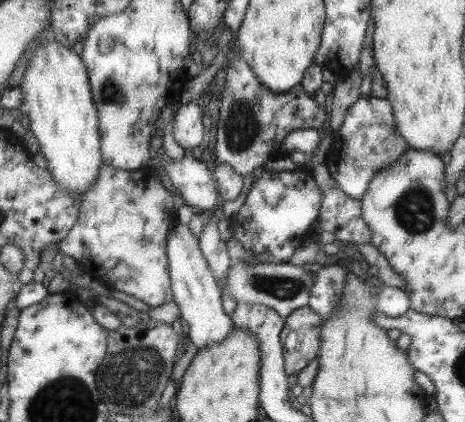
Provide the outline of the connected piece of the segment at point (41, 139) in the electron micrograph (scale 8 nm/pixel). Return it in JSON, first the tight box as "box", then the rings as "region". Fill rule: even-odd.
{"box":[17,38,102,197],"region":[[[49,38],[30,56],[19,87],[22,100],[17,109],[28,119],[30,132],[47,162],[46,172],[50,172],[58,188],[80,197],[96,180],[102,163],[98,116],[84,64],[71,48]]]}

